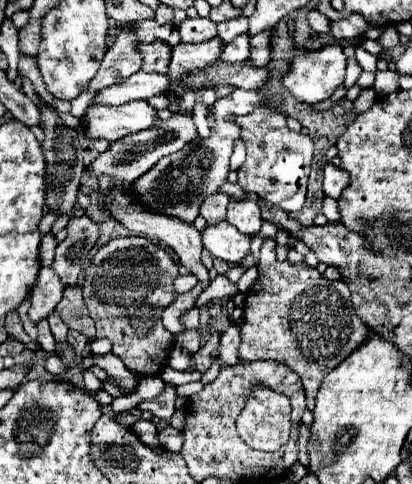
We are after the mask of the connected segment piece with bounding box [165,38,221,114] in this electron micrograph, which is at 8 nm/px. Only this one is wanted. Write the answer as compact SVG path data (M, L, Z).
M215 38L215 40L203 42L203 44L179 44L171 52L169 92L165 92L165 96L169 100L169 110L173 114L179 112L179 100L183 98L183 94L191 90L181 80L195 70L203 70L203 68L211 66L217 60L219 50L221 50L221 44L219 44L219 38Z

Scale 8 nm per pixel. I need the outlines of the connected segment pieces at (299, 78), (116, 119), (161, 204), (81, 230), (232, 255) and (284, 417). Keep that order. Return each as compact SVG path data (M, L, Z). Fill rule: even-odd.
M339 42L325 46L323 50L317 52L307 52L303 56L297 56L291 62L291 70L289 74L283 78L283 88L297 98L299 102L321 102L333 96L333 92L343 86L345 82L345 66L347 66L347 58L343 54L343 48Z
M133 100L123 106L103 106L93 104L81 116L81 126L87 132L87 138L105 138L115 142L123 136L141 132L151 126L155 118L155 108L151 108L145 100Z
M235 88L231 96L215 102L215 128L207 140L191 144L191 148L183 148L183 152L175 152L159 160L155 168L145 172L141 178L133 182L133 192L143 200L143 204L151 204L151 208L159 208L159 212L167 212L167 216L179 216L181 220L193 222L199 214L201 202L219 192L219 186L227 180L229 174L229 156L233 152L233 142L239 138L239 128L227 120L231 114L249 114L257 106L273 108L271 100L267 100L259 90L243 90Z
M85 214L73 216L67 224L67 232L67 238L55 248L55 262L51 268L65 286L73 286L81 272L81 258L87 258L99 240L99 224Z
M219 222L217 226L207 226L205 232L201 232L201 238L203 238L203 246L213 256L229 264L243 262L251 246L251 236L243 236L235 226L227 222Z
M255 384L249 392L243 412L237 418L237 432L243 438L243 442L255 450L273 452L289 441L291 427L289 398L282 393L269 390L263 384Z

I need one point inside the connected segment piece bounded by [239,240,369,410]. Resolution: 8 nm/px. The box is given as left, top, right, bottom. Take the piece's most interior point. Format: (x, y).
(293, 314)

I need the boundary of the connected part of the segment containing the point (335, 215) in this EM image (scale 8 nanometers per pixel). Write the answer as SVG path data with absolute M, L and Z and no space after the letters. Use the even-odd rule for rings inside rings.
M323 198L323 210L321 210L321 214L325 214L325 218L327 218L329 222L341 222L339 208L337 208L337 200Z

